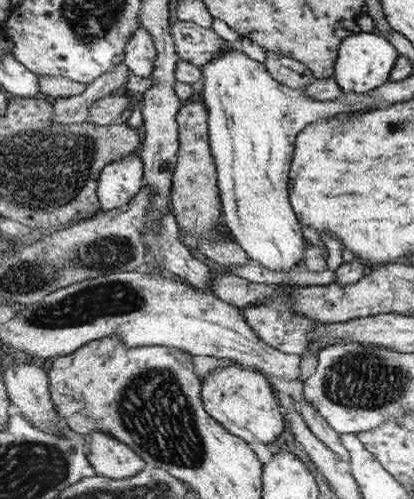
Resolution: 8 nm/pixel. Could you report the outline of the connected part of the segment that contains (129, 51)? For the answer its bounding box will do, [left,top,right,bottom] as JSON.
[124,25,156,77]

